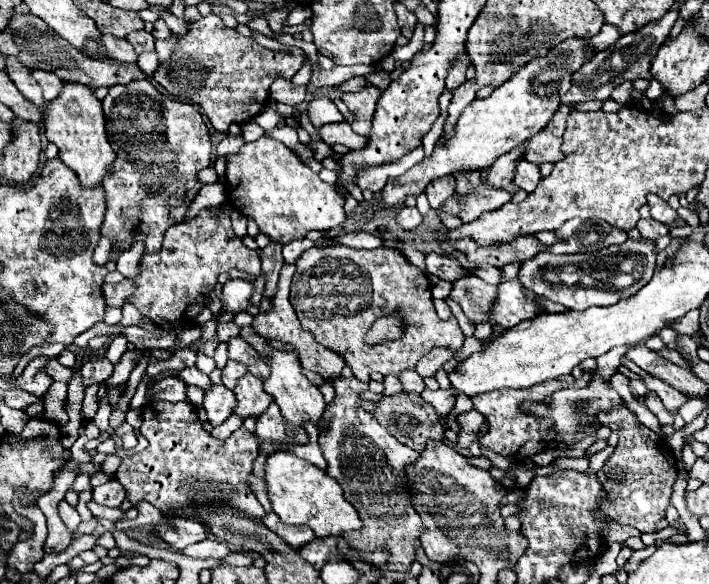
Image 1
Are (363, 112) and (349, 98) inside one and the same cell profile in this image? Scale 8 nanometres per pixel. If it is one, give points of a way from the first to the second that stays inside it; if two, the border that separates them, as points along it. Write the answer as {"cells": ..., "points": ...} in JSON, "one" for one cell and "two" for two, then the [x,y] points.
{"cells":"one","points":[[358,104]]}

